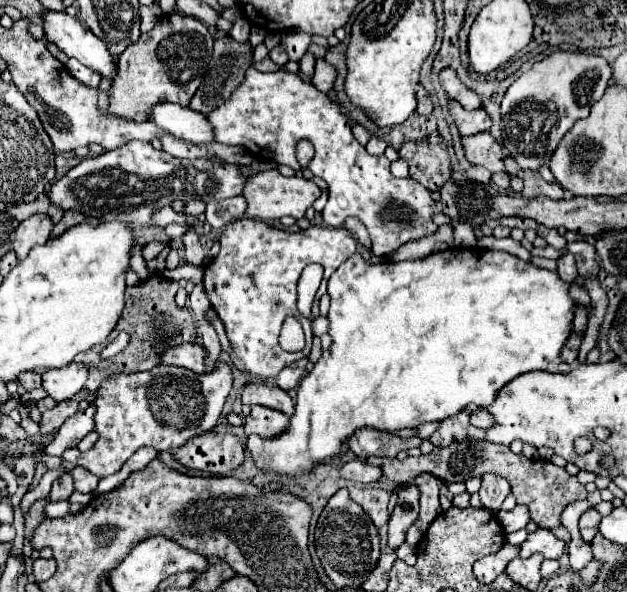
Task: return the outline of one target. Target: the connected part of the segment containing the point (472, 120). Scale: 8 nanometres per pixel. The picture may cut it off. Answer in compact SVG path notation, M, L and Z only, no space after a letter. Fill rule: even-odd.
M450 102L450 116L452 116L460 136L472 136L472 134L484 132L492 124L488 114L482 108L468 112L468 110L462 110L462 106L458 102Z

